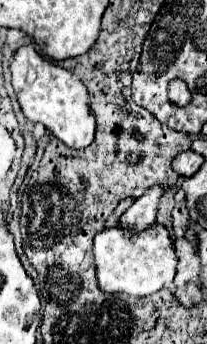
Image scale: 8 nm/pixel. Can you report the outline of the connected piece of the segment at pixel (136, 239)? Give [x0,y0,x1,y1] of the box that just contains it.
[94,223,176,297]

